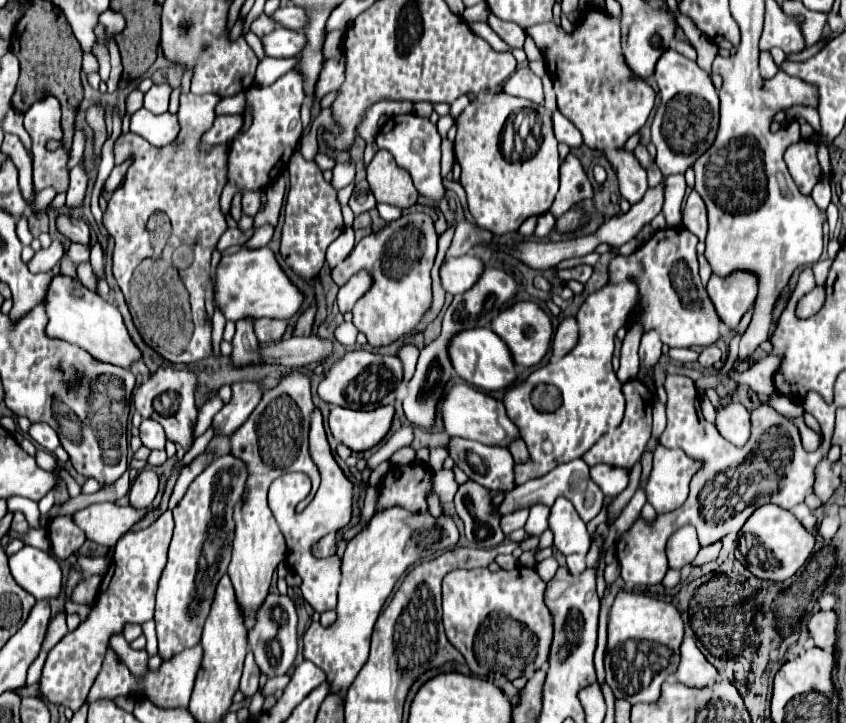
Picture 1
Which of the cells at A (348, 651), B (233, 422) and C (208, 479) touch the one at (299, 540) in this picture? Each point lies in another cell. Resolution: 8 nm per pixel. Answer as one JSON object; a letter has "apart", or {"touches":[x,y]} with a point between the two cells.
{"A":{"touches":[339,583]},"B":"apart","C":"apart"}

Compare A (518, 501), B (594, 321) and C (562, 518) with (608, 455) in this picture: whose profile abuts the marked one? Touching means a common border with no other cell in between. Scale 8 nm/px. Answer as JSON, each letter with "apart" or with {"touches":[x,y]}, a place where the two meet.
{"A":{"touches":[585,462]},"B":{"touches":[613,428]},"C":"apart"}

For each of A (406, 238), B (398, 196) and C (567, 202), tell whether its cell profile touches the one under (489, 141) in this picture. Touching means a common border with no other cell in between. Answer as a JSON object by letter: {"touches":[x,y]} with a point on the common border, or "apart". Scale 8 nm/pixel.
{"A":"apart","B":"apart","C":{"touches":[558,187]}}

